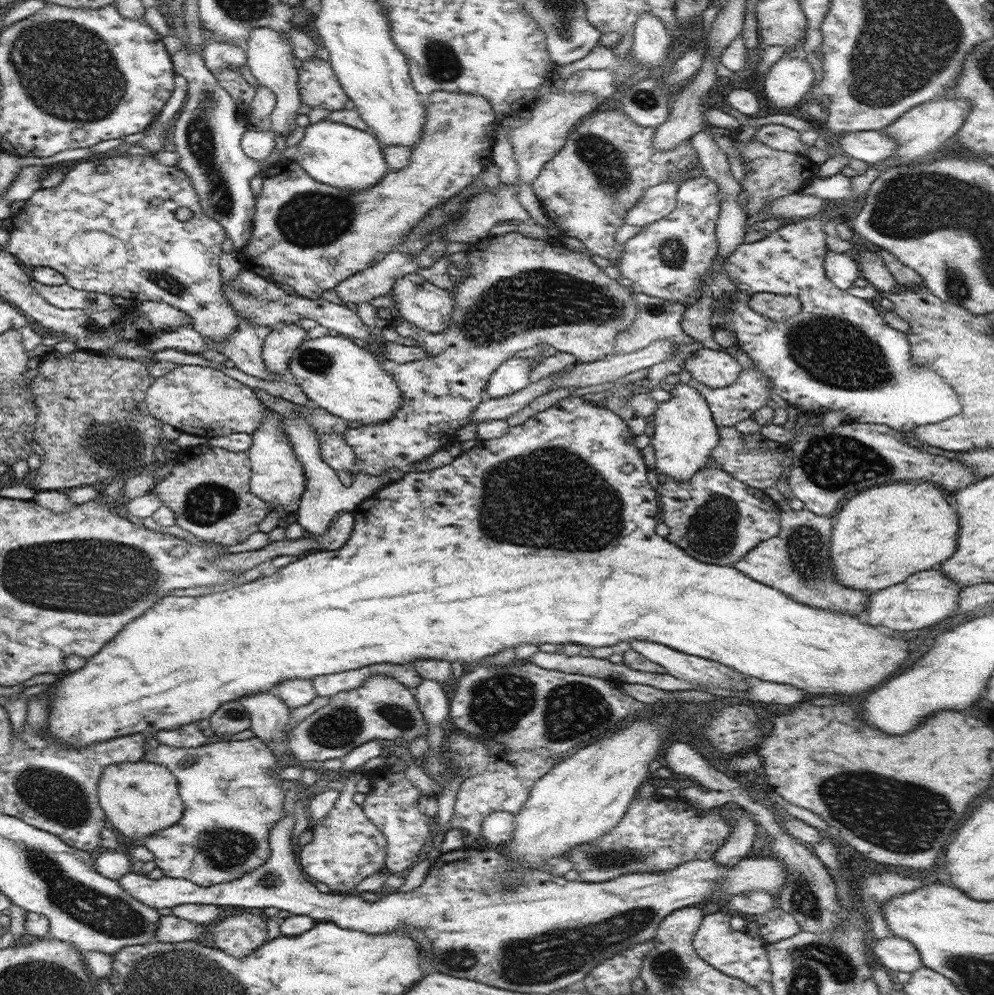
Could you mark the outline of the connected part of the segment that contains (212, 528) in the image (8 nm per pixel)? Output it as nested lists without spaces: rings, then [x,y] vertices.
[[[210,444],[199,445],[181,449],[173,462],[171,473],[161,478],[153,491],[158,493],[162,504],[174,511],[175,522],[179,527],[192,533],[198,540],[226,547],[240,544],[259,531],[260,523],[272,508],[250,490],[252,466],[246,451],[230,451]]]

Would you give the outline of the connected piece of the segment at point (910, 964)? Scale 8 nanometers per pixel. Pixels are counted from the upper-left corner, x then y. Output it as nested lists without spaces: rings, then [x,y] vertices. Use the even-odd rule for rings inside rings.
[[[892,934],[871,943],[870,952],[893,975],[897,971],[912,974],[923,966],[922,957],[914,944],[906,938],[898,938]]]

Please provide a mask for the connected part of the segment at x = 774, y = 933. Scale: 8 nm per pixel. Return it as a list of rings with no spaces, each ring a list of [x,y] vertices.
[[[779,906],[754,915],[754,922],[758,924],[759,936],[766,943],[775,943],[782,939],[790,938],[801,930],[796,918]]]

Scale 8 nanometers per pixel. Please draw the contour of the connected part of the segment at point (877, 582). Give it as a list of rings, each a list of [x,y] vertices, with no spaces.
[[[903,481],[890,486],[875,486],[854,495],[840,506],[834,518],[829,560],[836,580],[846,588],[876,592],[950,558],[957,548],[959,519],[955,507],[946,501],[948,494],[934,482]]]

